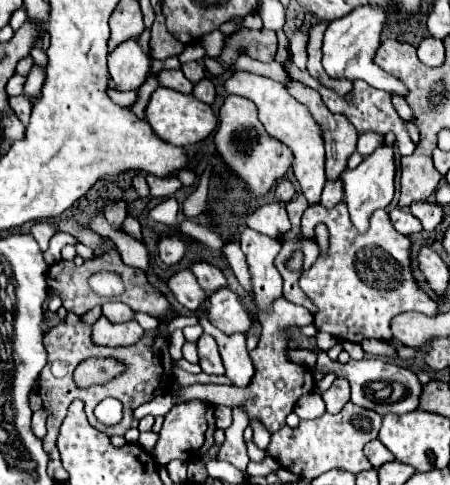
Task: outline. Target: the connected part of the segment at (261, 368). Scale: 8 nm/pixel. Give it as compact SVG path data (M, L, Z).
M279 298L273 302L269 312L259 312L259 322L263 326L263 332L259 336L259 344L253 352L249 352L253 366L255 366L255 374L251 378L249 386L237 388L237 386L175 386L175 394L173 398L179 400L207 400L215 406L241 406L241 410L247 412L247 416L253 420L257 418L271 434L281 430L285 426L285 418L289 412L293 412L295 402L303 396L309 394L313 390L313 372L307 366L299 366L293 364L285 358L285 348L287 348L287 334L285 328L289 326L305 326L313 322L313 314L309 314L309 310L305 310L303 306L291 304L285 298Z

